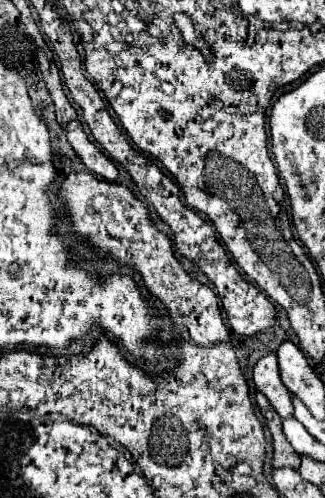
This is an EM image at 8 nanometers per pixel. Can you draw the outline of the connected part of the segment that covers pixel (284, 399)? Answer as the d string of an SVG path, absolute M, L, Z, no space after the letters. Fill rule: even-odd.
M267 355L257 361L253 369L253 381L257 391L261 391L269 403L275 407L281 419L293 417L293 405L291 405L291 393L287 393L285 385L279 379L279 369L277 369L277 357Z

